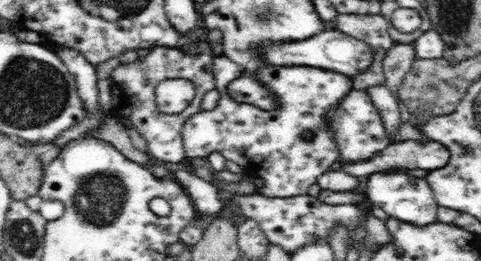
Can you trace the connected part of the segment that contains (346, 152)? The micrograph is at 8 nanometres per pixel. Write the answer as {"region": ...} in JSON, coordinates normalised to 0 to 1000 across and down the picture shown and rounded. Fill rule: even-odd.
{"region":[[[761,345],[728,349],[728,360],[703,395],[703,414],[684,437],[684,487],[692,506],[690,529],[699,536],[707,575],[703,613],[717,617],[709,632],[767,613],[813,548],[788,421]]]}

